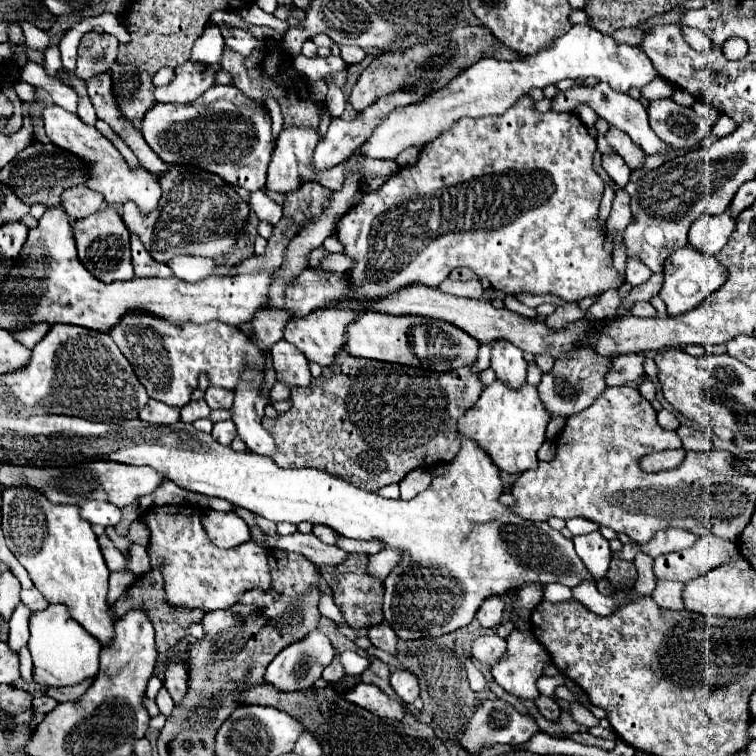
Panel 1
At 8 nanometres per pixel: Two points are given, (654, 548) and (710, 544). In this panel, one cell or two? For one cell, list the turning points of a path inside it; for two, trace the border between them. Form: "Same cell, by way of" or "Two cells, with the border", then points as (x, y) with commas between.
Two cells, with the border (654, 560), (657, 557), (669, 553), (674, 553), (675, 551), (689, 549), (689, 547), (692, 547), (696, 543), (698, 537)

